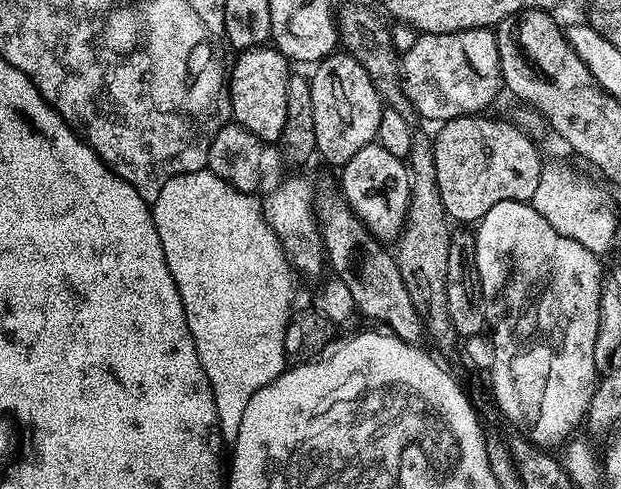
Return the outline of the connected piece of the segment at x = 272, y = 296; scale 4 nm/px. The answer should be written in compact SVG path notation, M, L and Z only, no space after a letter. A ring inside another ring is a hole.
M206 169L193 173L181 173L169 181L165 181L165 189L157 196L157 201L150 204L151 216L157 229L157 237L161 237L161 249L165 253L165 261L169 265L169 273L173 273L173 281L177 285L177 293L181 293L181 305L185 309L185 317L189 325L189 333L193 333L193 345L197 345L197 357L201 357L201 367L205 369L205 377L209 377L209 385L213 389L213 401L219 418L219 433L224 444L234 444L237 429L241 429L241 420L245 408L257 389L265 389L265 385L273 382L288 366L289 360L285 353L285 333L293 314L295 303L295 278L296 272L288 258L287 250L278 237L278 233L271 227L271 222L265 214L262 202L255 200L254 194L239 191L233 185L221 181L211 171Z

